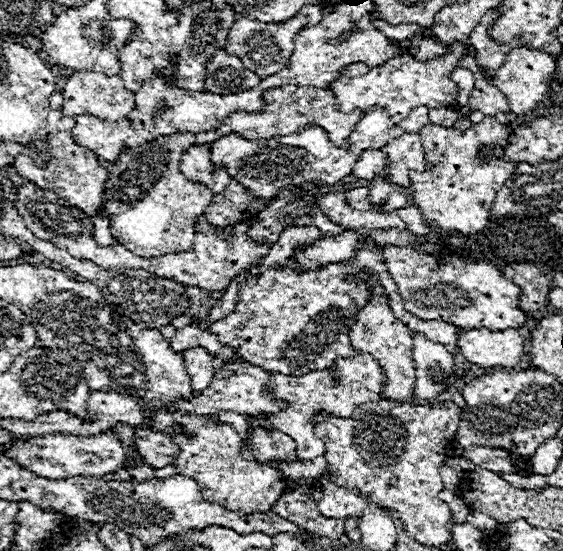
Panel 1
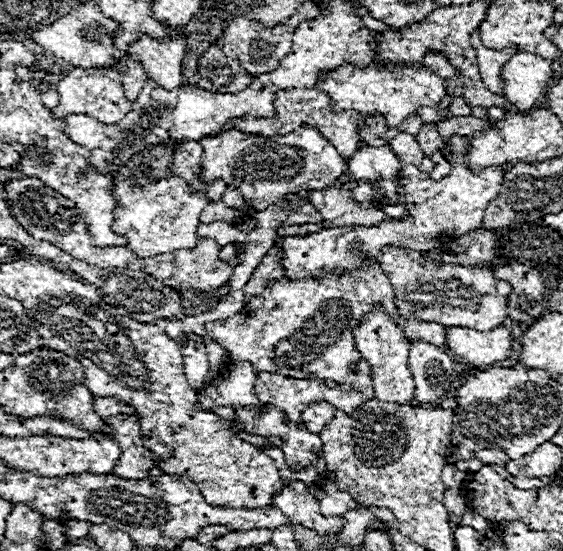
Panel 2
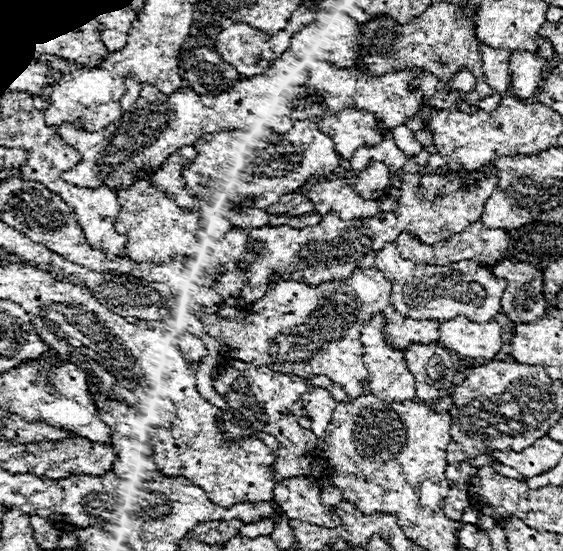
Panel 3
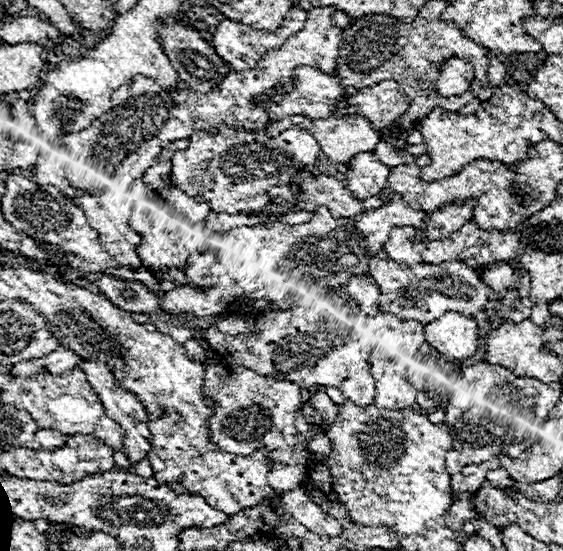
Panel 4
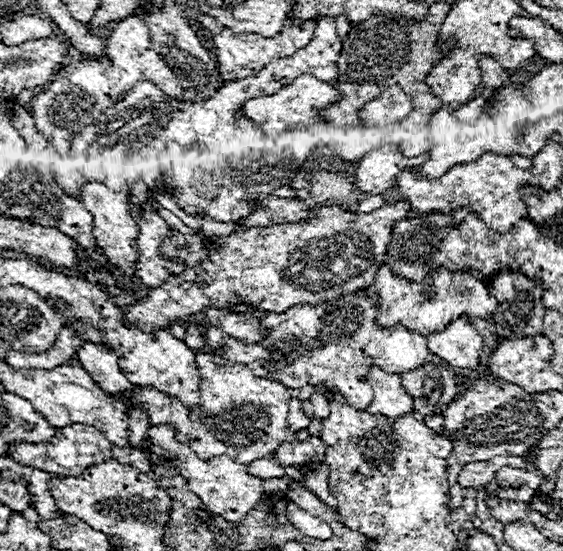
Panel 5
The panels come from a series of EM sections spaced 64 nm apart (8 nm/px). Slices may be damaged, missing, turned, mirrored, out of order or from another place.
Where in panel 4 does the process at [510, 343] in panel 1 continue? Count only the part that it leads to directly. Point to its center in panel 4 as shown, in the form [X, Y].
[456, 336]

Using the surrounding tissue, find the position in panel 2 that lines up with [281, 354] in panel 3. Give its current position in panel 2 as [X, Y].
[279, 358]

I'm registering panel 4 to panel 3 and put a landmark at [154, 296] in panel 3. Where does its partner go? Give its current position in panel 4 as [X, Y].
[162, 297]

